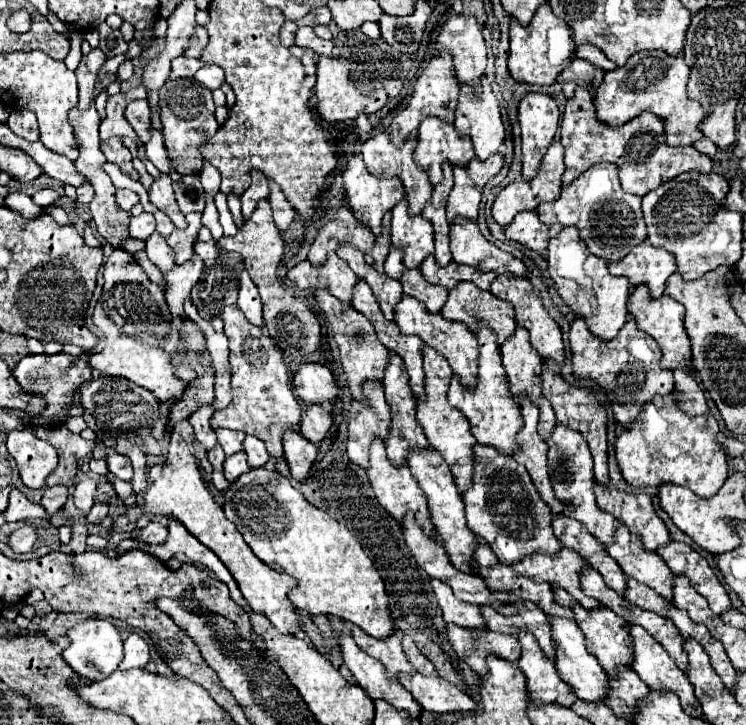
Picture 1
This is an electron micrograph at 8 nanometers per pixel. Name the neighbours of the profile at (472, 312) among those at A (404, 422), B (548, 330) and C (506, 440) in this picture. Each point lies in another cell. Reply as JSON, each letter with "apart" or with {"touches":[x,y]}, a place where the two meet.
{"A":"apart","B":{"touches":[514,314]},"C":{"touches":[489,326]}}

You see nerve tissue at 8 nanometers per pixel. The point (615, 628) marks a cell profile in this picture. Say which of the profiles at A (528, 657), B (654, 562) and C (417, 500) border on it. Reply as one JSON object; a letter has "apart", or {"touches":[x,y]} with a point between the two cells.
{"A":"apart","B":"apart","C":"apart"}

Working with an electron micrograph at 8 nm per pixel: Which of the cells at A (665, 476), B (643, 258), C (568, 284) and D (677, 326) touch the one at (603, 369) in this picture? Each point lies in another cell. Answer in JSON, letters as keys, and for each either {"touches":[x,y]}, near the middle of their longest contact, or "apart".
{"A":{"touches":[643,404]},"B":"apart","C":{"touches":[596,334]},"D":{"touches":[654,339]}}

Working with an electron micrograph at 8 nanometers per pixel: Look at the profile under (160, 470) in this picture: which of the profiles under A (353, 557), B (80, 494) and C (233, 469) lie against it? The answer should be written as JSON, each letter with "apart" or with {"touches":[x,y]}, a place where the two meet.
{"A":{"touches":[261,559]},"B":"apart","C":"apart"}

